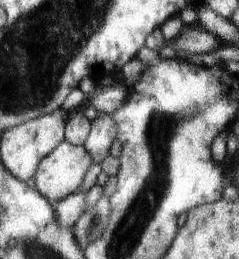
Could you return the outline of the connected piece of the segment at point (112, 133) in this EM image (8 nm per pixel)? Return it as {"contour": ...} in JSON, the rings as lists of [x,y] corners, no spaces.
{"contour":[[[100,115],[91,121],[91,129],[86,141],[84,141],[84,149],[90,153],[92,163],[100,164],[109,154],[112,143],[116,141],[118,129],[114,119],[108,115]]]}

